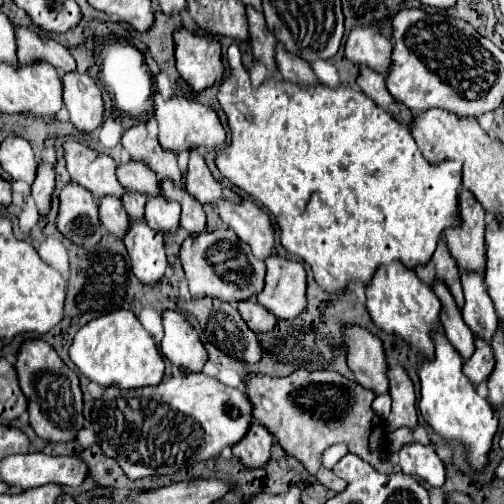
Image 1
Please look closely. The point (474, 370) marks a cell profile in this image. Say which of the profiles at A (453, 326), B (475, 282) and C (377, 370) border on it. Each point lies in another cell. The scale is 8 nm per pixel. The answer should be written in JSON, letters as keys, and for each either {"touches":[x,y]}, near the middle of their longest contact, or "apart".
{"A":{"touches":[473,350]},"B":{"touches":[482,339]},"C":"apart"}

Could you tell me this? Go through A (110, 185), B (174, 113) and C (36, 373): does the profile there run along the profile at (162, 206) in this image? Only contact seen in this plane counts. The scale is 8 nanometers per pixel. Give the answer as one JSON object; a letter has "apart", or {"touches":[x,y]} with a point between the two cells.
{"A":"apart","B":"apart","C":"apart"}

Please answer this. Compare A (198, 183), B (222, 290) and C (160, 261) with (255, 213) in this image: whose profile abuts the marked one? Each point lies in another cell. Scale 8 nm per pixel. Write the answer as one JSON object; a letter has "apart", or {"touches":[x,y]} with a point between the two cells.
{"A":{"touches":[227,200]},"B":{"touches":[245,243]},"C":"apart"}

